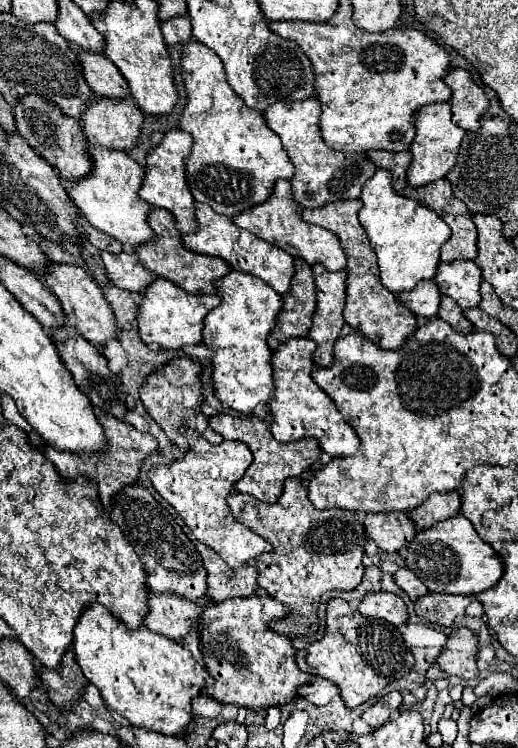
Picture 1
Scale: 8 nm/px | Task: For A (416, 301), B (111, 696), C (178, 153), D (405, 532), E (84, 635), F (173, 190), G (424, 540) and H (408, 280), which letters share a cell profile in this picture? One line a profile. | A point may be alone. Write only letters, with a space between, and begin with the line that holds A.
A
B E
C F
D
G
H

